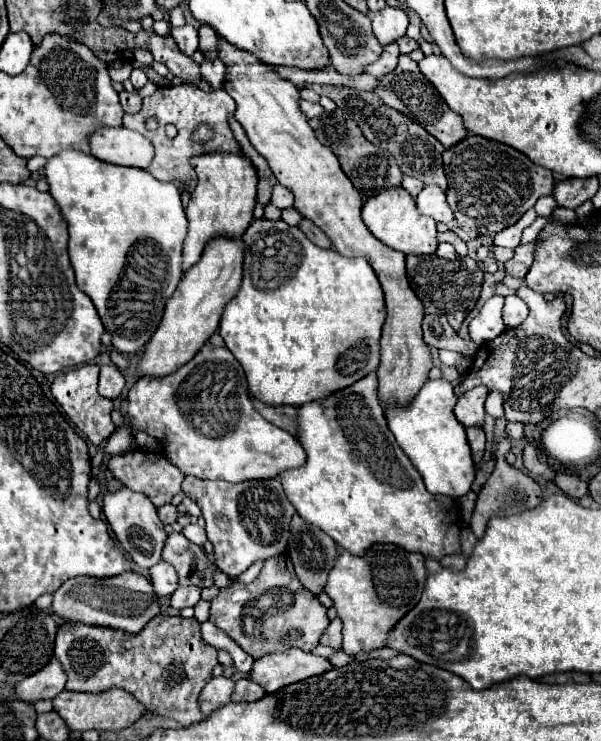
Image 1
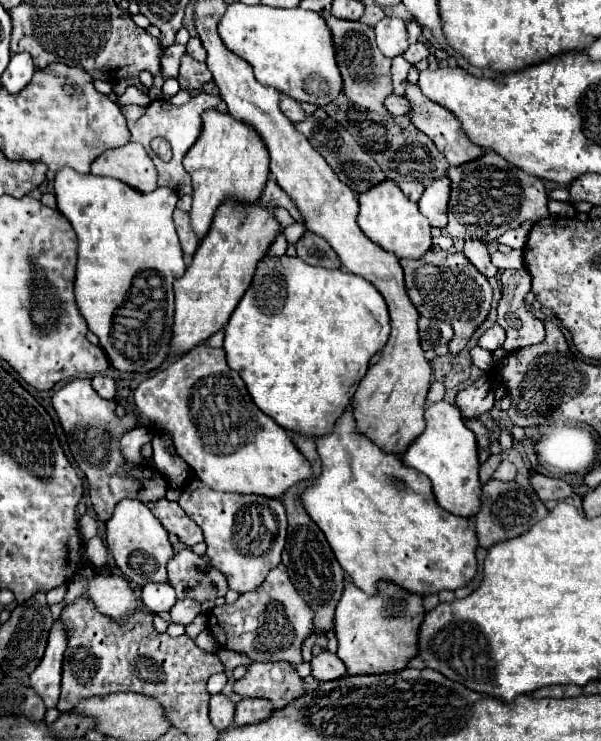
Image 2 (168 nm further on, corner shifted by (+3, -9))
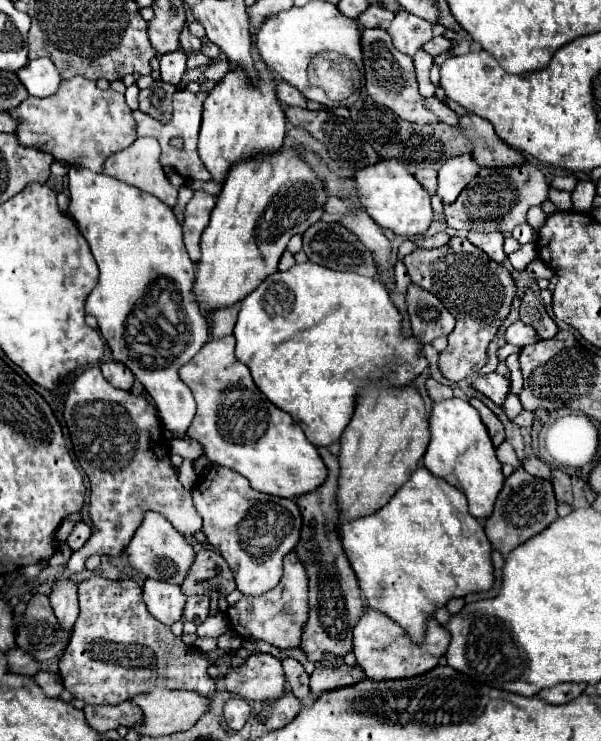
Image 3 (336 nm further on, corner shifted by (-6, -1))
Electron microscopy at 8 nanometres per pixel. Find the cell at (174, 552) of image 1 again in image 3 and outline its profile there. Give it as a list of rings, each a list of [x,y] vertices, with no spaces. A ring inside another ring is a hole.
[[[200,550],[182,584],[186,596],[204,594],[210,598],[222,598],[236,590],[232,570],[216,550]]]

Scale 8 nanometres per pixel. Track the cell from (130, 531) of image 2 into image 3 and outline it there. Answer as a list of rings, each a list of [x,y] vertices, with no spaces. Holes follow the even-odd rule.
[[[148,512],[146,514],[144,522],[136,530],[132,542],[128,544],[126,554],[130,558],[130,564],[138,572],[142,572],[146,578],[164,580],[164,582],[178,584],[178,586],[186,578],[186,572],[188,572],[188,568],[190,568],[190,564],[194,562],[194,556],[196,556],[196,552],[186,542],[186,538],[158,512]]]

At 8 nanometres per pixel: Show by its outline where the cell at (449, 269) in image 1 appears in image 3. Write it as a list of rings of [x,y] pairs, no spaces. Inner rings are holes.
[[[450,238],[450,244],[434,250],[416,248],[404,256],[404,266],[414,284],[432,292],[448,312],[456,318],[456,328],[448,334],[448,346],[438,356],[438,368],[444,378],[460,382],[478,372],[486,362],[488,344],[496,338],[498,328],[506,320],[512,300],[516,298],[516,284],[504,264],[494,262],[480,248],[466,238]]]

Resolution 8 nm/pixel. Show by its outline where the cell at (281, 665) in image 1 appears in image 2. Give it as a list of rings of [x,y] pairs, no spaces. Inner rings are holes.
[[[253,662],[247,674],[235,682],[233,690],[239,696],[267,698],[273,708],[283,708],[305,694],[305,684],[289,662]]]

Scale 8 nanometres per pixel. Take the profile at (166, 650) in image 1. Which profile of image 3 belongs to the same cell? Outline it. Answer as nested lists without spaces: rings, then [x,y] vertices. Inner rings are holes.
[[[90,576],[90,578],[86,578],[86,580],[82,580],[78,584],[78,598],[80,598],[80,616],[78,616],[78,620],[74,624],[70,644],[68,644],[68,648],[64,650],[64,654],[60,658],[60,674],[62,674],[62,680],[64,680],[64,688],[70,690],[76,698],[84,700],[86,704],[120,704],[124,700],[130,700],[132,696],[138,696],[142,692],[148,692],[150,688],[156,688],[156,686],[162,686],[162,688],[186,688],[186,690],[194,690],[194,692],[198,692],[198,694],[202,694],[206,698],[214,696],[214,680],[206,672],[208,666],[212,666],[212,662],[202,652],[198,652],[196,648],[186,646],[182,642],[182,638],[174,636],[170,626],[166,626],[166,624],[154,620],[154,616],[150,616],[150,612],[146,610],[144,600],[142,600],[142,590],[134,580],[128,580],[128,578],[124,578],[124,580],[106,580],[102,576]]]

